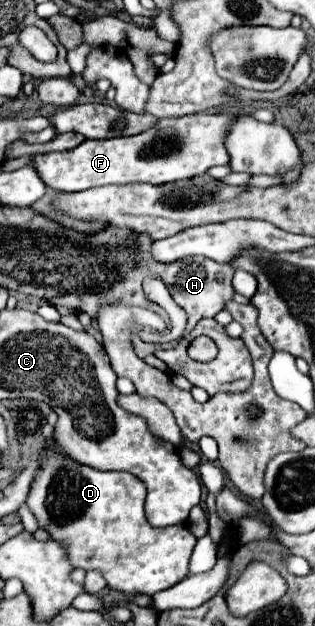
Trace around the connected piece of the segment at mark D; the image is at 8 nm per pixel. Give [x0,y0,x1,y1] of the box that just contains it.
[27,435,197,595]

